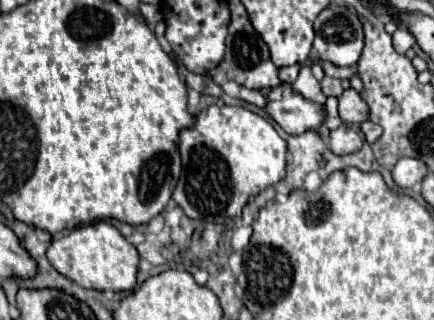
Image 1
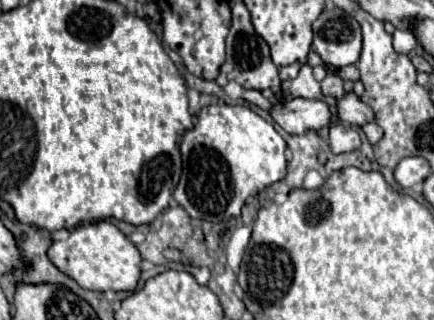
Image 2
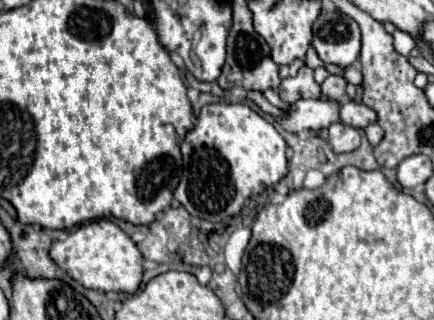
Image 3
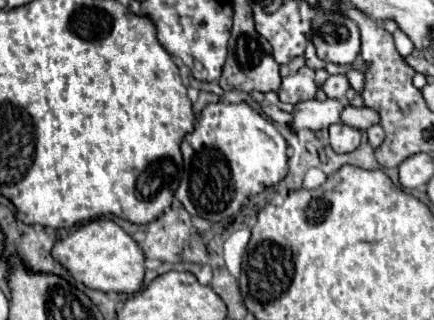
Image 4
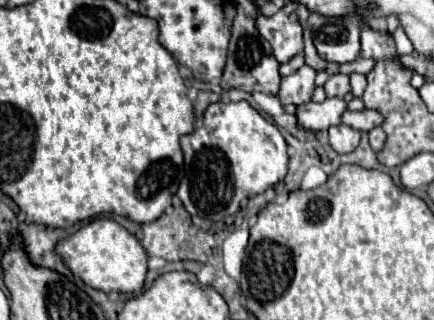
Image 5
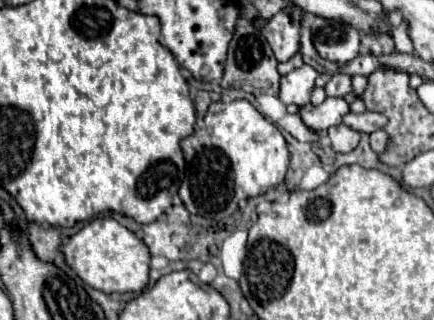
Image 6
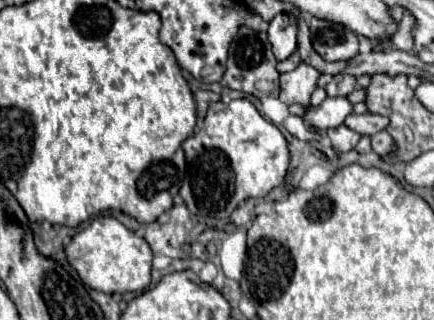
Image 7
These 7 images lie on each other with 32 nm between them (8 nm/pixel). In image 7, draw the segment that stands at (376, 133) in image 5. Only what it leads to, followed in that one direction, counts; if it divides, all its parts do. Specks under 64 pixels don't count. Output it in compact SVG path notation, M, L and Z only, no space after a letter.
M382 130L372 136L372 150L380 156L392 156L396 152L396 144L394 144L392 136L386 130Z

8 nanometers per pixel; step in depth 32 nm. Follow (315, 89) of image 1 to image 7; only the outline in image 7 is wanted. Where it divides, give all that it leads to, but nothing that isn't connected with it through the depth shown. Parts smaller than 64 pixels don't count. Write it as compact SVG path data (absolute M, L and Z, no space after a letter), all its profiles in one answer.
M300 62L292 72L280 74L280 100L284 104L310 104L310 96L316 88L320 72L304 62Z

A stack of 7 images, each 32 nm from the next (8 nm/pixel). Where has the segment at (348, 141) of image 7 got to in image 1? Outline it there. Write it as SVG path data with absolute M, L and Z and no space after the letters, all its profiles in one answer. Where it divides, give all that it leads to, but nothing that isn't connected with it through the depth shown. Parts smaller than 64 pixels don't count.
M338 126L330 132L330 150L334 154L352 154L362 148L362 136L352 126Z

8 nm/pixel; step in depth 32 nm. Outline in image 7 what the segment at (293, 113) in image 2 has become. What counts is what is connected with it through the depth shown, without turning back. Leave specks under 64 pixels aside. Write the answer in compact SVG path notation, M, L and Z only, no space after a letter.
M326 98L318 108L308 108L306 120L318 130L328 130L340 126L348 114L352 114L352 102L348 98Z

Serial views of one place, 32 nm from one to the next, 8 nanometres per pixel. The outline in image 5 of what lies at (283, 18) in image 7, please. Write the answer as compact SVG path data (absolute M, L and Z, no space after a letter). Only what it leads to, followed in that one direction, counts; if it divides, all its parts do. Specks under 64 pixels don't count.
M288 2L270 18L258 14L256 28L270 42L278 62L288 62L292 56L304 50L302 30L308 16L308 8L296 2Z

